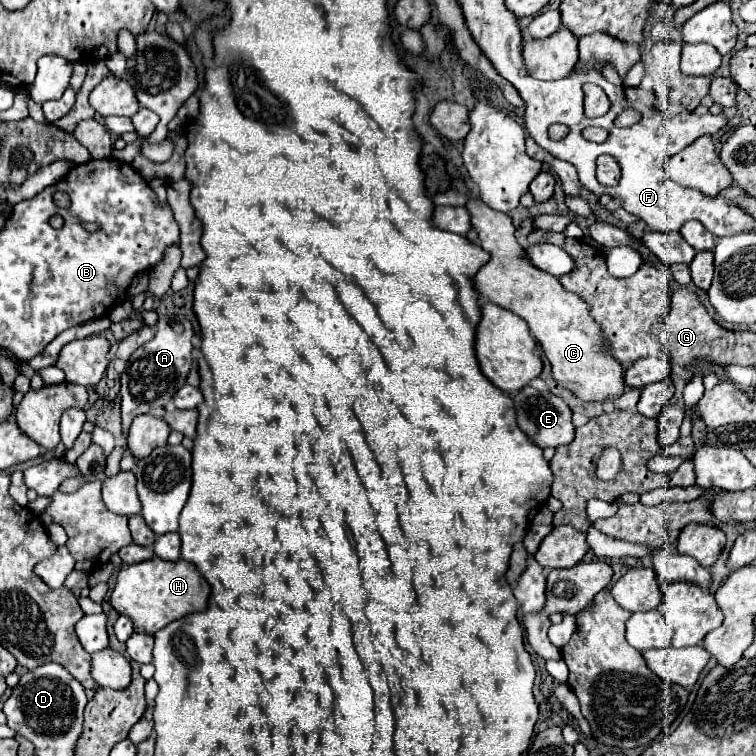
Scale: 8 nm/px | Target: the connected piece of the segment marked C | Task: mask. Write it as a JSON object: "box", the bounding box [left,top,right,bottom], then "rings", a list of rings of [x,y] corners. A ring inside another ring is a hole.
{"box":[466,196,626,402],"rings":[[[470,196],[470,202],[466,204],[466,208],[472,214],[472,226],[476,228],[478,236],[480,236],[480,246],[492,256],[490,262],[484,264],[480,268],[480,272],[476,274],[476,278],[474,278],[476,290],[480,290],[480,298],[488,300],[492,304],[498,304],[502,308],[508,308],[510,312],[518,314],[520,318],[524,318],[528,322],[530,332],[534,334],[538,344],[542,344],[542,350],[544,350],[546,358],[552,364],[554,380],[560,386],[564,386],[566,390],[570,390],[578,400],[582,400],[582,402],[608,402],[608,400],[614,402],[614,400],[618,400],[624,394],[624,388],[626,388],[624,386],[624,368],[612,356],[612,350],[610,350],[608,340],[604,338],[604,334],[600,330],[600,324],[590,314],[588,302],[584,302],[580,296],[564,290],[562,284],[558,282],[558,278],[554,278],[548,272],[542,272],[542,270],[534,268],[524,258],[524,250],[516,242],[516,236],[514,236],[512,220],[504,212],[496,212],[492,208],[484,206],[484,202],[480,202],[472,196]]]}

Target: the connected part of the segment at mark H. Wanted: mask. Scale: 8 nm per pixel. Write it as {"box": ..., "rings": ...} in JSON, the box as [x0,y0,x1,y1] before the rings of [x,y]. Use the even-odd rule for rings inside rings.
{"box":[110,532,210,634],"rings":[[[178,532],[156,536],[154,554],[148,562],[136,562],[130,566],[122,566],[118,570],[118,582],[110,596],[110,604],[118,614],[130,616],[136,632],[156,634],[166,624],[194,612],[202,612],[210,598],[210,586],[198,572],[198,568],[180,558],[180,536]],[[172,560],[172,562],[168,562]],[[176,560],[176,562],[174,562]]]}

